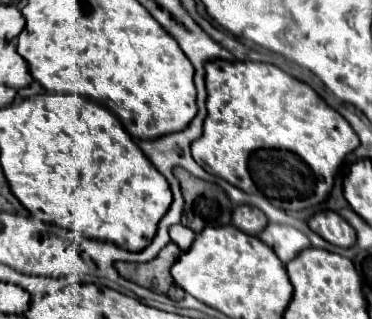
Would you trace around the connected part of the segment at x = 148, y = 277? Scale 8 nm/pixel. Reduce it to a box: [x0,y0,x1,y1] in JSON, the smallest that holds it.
[116,242,184,300]

